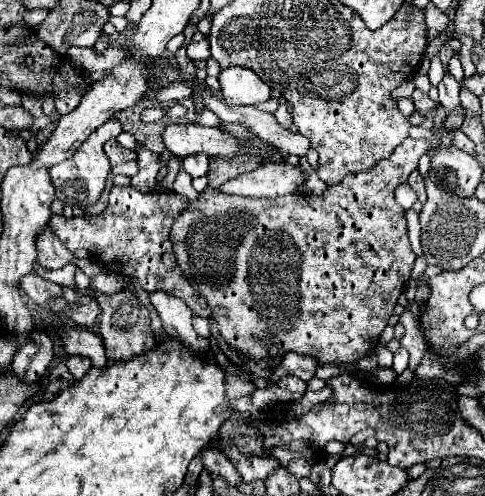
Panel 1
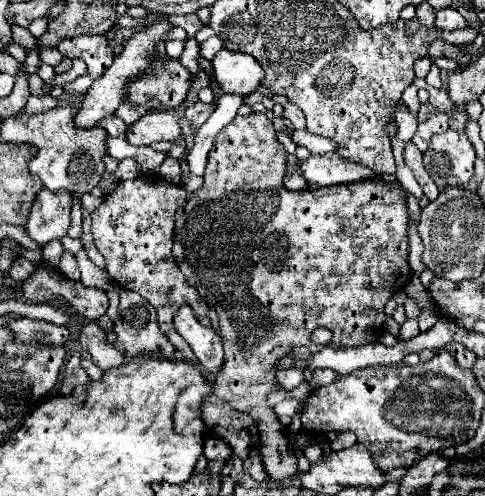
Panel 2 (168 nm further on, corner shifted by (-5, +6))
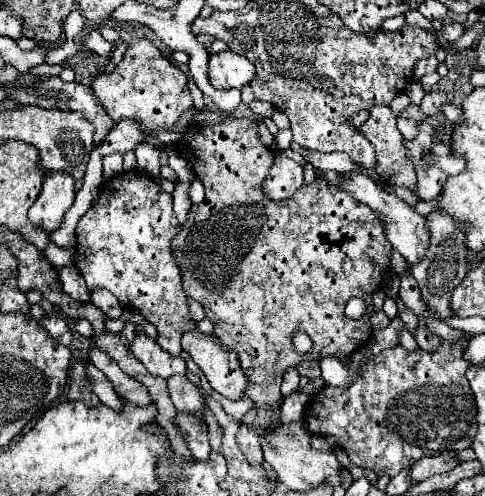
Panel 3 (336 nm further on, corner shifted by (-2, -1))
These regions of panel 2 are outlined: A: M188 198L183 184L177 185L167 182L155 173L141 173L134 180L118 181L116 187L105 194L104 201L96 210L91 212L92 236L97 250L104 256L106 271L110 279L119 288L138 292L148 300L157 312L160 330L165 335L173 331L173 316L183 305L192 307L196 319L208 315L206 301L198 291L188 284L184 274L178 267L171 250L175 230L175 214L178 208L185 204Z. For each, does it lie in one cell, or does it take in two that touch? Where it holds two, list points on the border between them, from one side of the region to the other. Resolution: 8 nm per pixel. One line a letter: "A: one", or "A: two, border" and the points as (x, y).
A: one

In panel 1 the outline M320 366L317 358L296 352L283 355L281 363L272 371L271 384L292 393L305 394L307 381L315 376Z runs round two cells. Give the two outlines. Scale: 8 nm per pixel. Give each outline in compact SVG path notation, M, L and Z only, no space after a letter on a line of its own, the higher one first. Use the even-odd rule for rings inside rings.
M296 352L283 355L281 363L272 371L271 384L276 384L280 378L286 375L296 376L307 382L315 376L317 367L320 366L317 358Z
M286 375L276 382L279 388L286 389L292 393L305 394L307 389L307 383L296 376Z

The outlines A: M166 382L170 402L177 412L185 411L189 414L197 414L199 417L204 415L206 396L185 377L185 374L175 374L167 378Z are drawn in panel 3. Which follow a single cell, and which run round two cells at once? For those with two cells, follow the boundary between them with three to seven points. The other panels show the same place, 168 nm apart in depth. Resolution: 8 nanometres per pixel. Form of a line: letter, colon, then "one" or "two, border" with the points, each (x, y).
A: one

